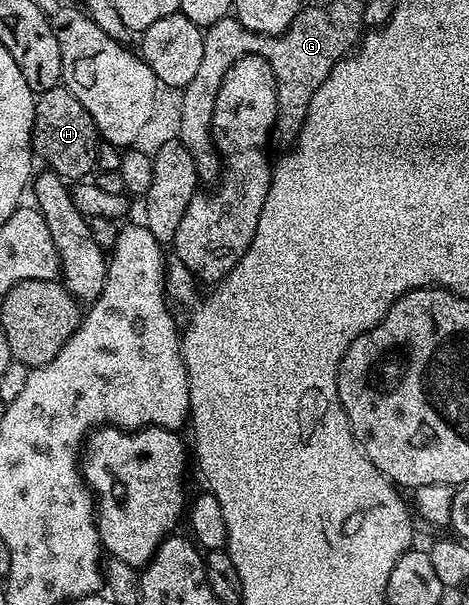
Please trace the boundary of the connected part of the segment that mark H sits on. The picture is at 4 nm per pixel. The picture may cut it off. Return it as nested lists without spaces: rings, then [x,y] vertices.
[[[64,86],[40,93],[35,100],[33,115],[33,151],[46,169],[57,173],[66,182],[84,181],[97,168],[99,135],[91,114],[83,103]]]

